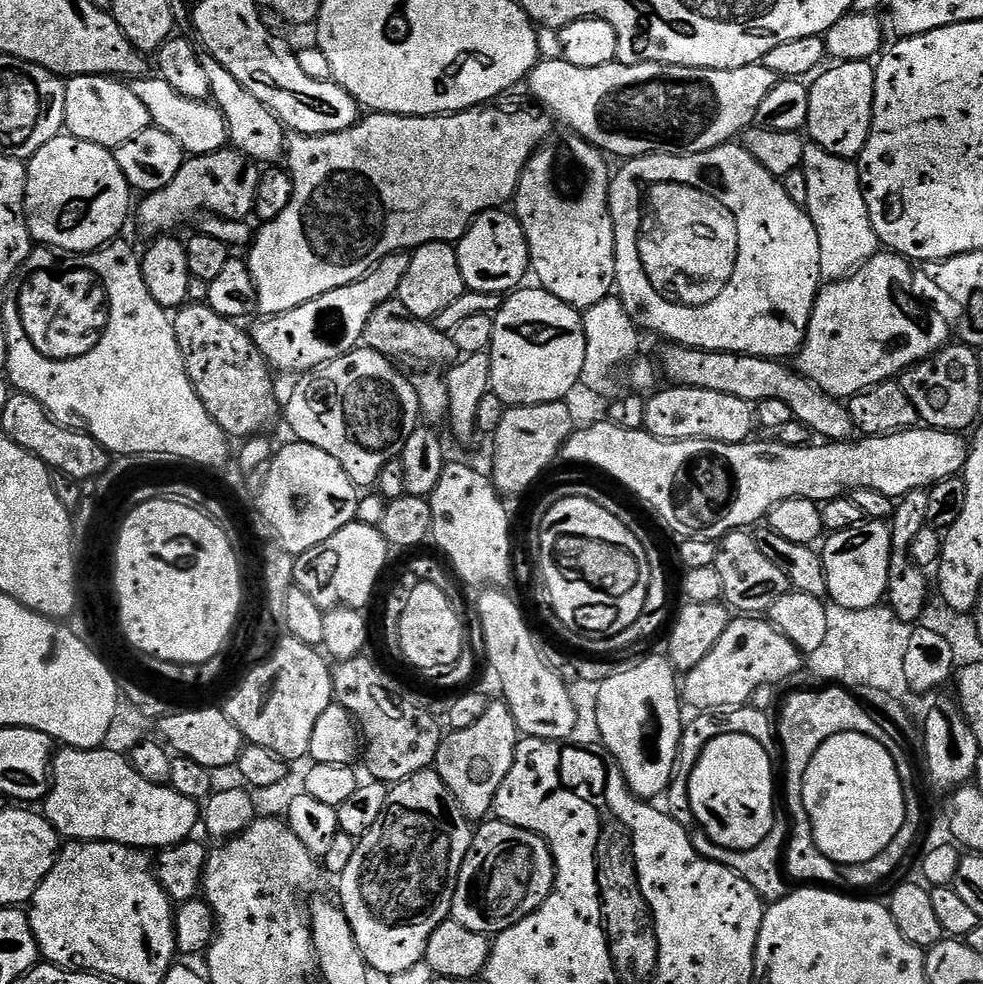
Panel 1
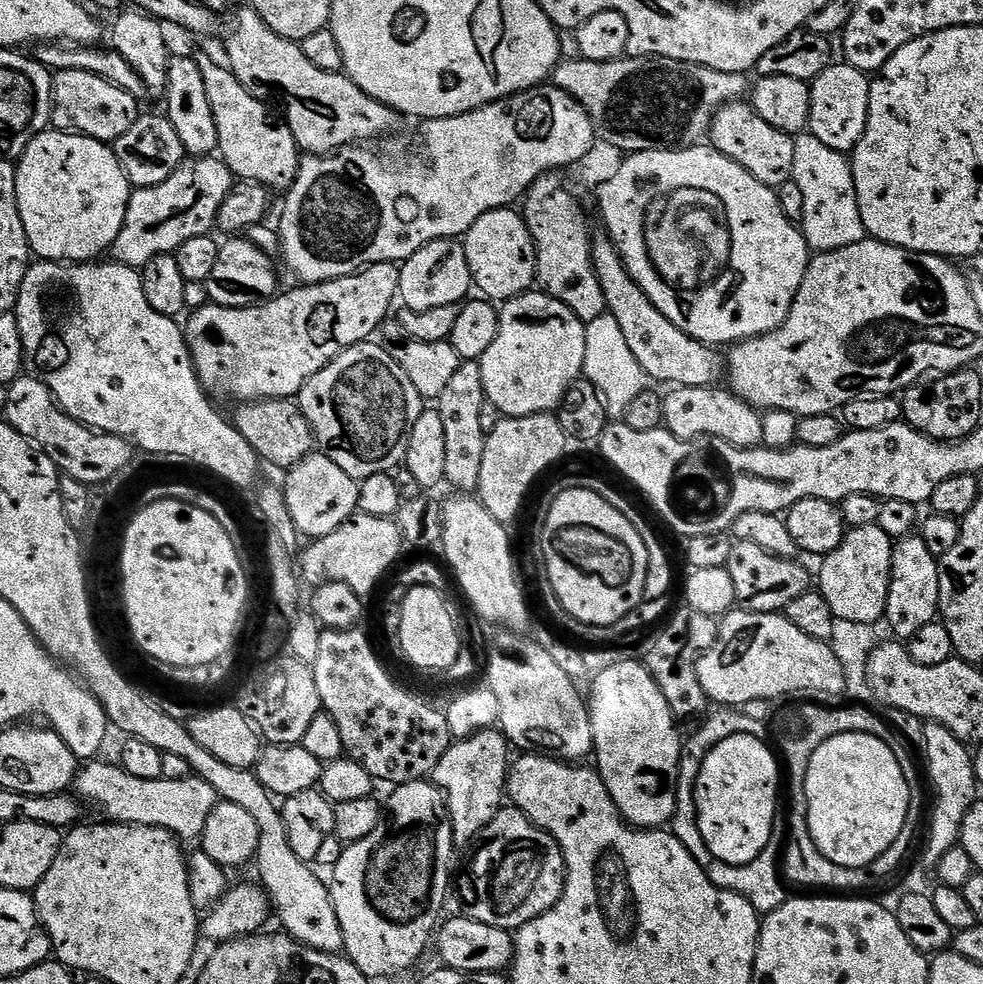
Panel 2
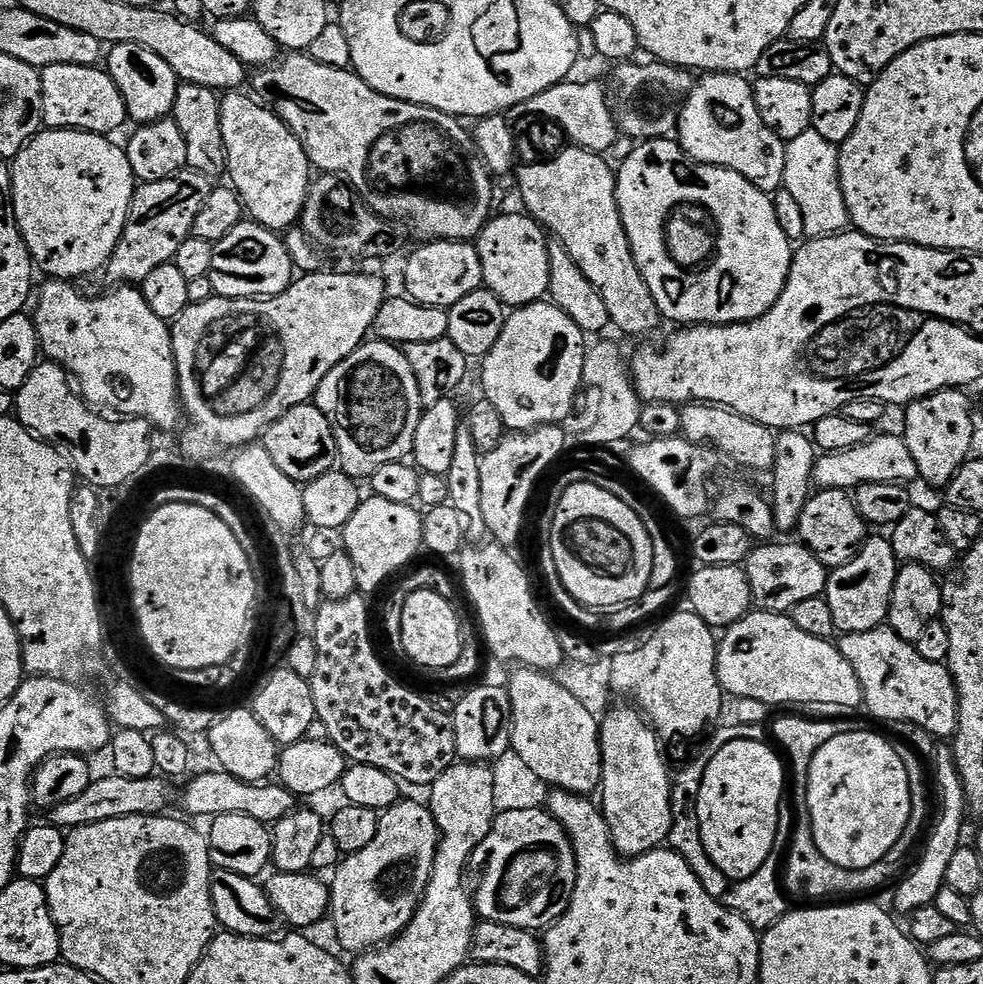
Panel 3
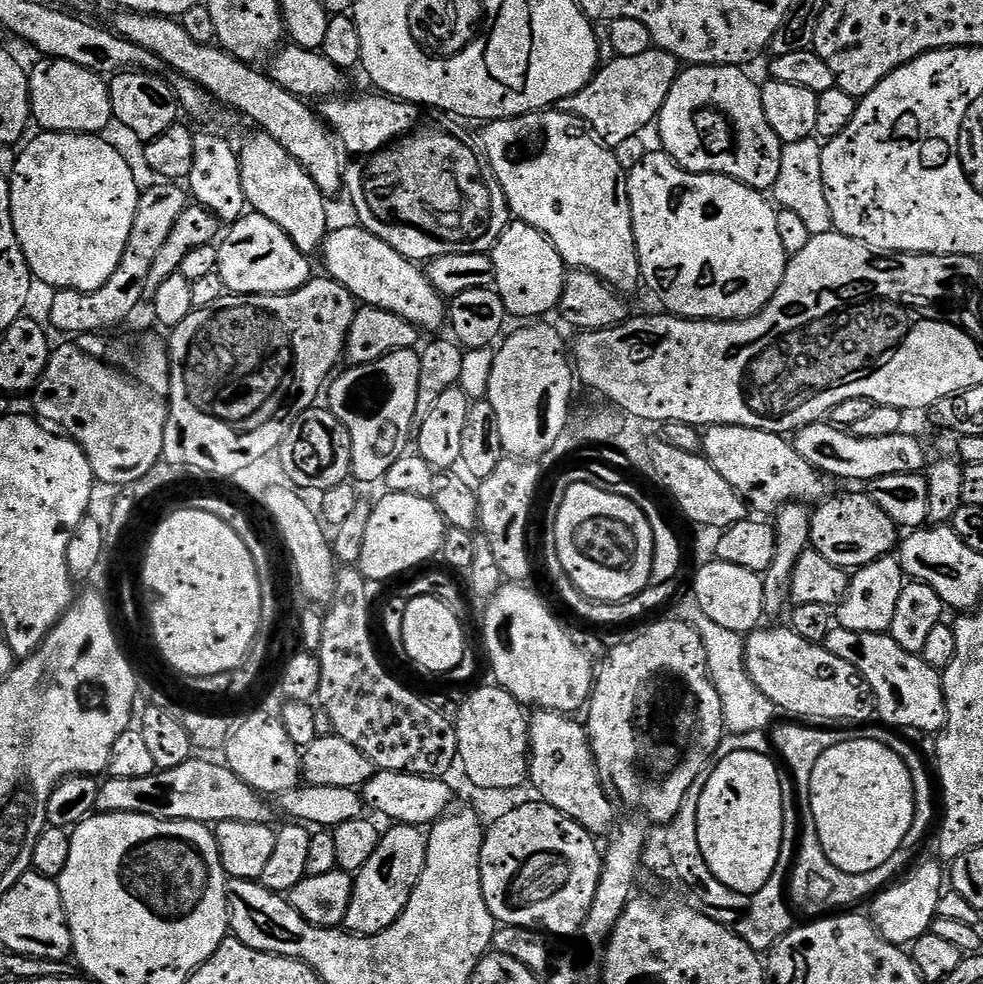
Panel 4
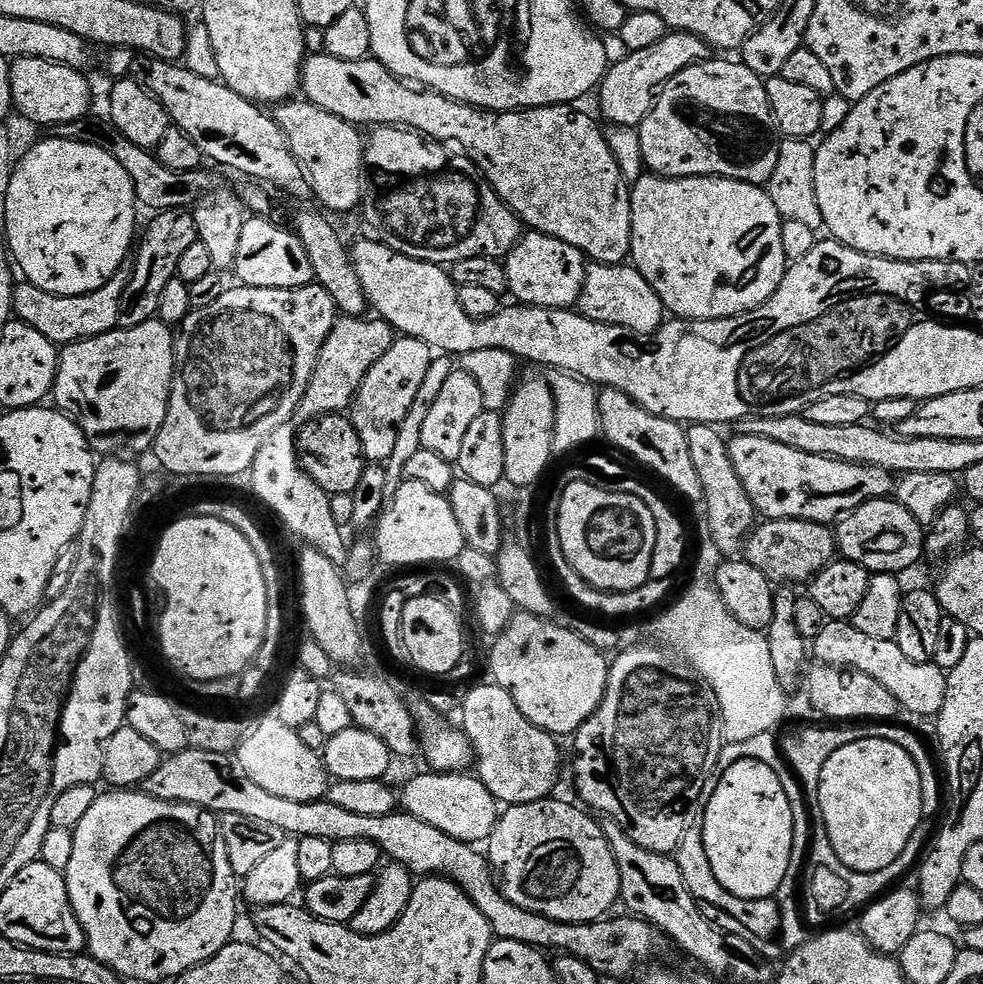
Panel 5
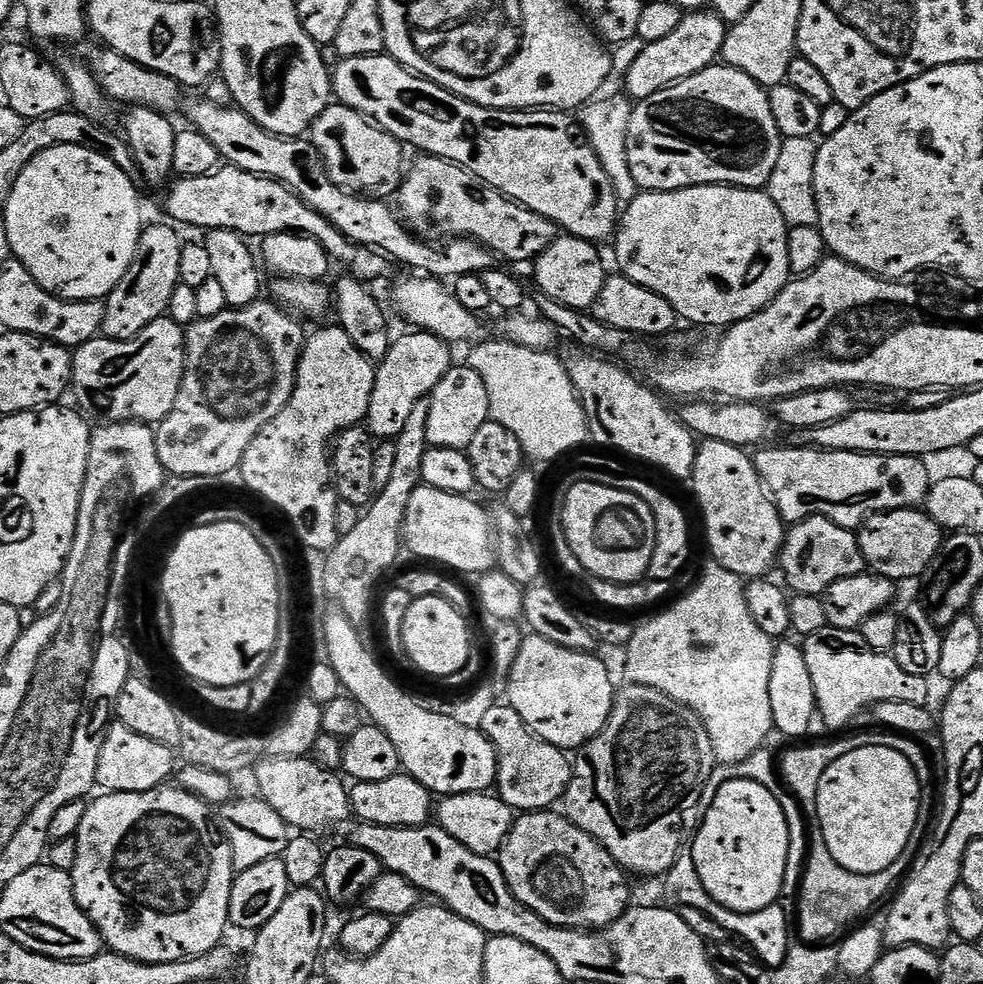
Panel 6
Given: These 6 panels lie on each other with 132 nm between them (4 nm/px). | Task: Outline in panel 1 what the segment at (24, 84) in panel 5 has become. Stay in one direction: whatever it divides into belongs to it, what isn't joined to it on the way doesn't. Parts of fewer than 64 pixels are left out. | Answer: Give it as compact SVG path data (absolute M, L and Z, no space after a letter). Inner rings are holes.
M74 76L65 83L64 93L66 94L64 128L67 135L79 140L94 142L98 146L114 150L122 146L122 142L134 138L134 134L142 134L142 130L153 127L146 106L142 106L142 102L133 94L131 87L119 79L106 76Z

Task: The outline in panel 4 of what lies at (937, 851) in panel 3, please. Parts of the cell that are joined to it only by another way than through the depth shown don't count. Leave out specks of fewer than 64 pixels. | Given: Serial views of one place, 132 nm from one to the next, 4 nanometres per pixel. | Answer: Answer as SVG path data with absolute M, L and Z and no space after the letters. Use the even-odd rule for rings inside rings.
M939 859L924 860L920 865L918 864L907 873L908 880L901 879L885 887L877 892L871 901L871 904L873 903L872 912L870 911L872 925L891 944L911 946L919 936L928 933L933 920L937 917L938 898L946 891L946 872L945 869L944 872L940 869L942 864Z

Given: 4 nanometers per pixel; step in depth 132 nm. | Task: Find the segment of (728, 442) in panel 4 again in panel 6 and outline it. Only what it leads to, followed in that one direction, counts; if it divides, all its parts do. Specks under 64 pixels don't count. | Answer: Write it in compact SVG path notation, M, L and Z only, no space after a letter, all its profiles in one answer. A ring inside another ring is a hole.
M772 446L761 447L755 453L756 469L780 516L789 525L809 516L825 516L838 526L856 530L873 514L923 505L930 487L930 475L924 465L927 463L919 456L830 452L811 446L768 447Z

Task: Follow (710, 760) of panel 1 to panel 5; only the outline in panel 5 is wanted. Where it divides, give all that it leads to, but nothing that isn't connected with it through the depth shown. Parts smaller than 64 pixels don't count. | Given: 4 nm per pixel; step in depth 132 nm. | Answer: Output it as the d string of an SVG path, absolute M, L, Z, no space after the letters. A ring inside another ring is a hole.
M736 760L719 773L704 808L704 825L698 828L712 877L731 896L743 900L775 897L790 866L792 804L780 776L760 760Z

